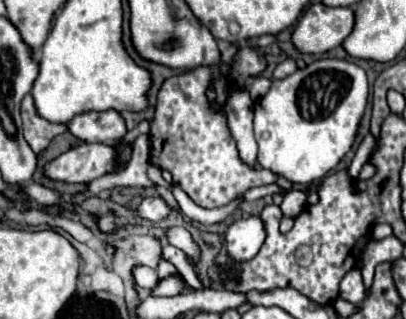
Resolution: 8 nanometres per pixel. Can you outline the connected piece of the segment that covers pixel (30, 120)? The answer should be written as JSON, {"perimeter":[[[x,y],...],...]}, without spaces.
{"perimeter":[[[26,95],[22,99],[20,109],[22,109],[22,121],[24,121],[24,137],[32,145],[34,153],[42,153],[56,135],[68,131],[66,125],[48,123],[46,119],[38,117],[38,113],[34,109],[34,99],[30,95]]]}

